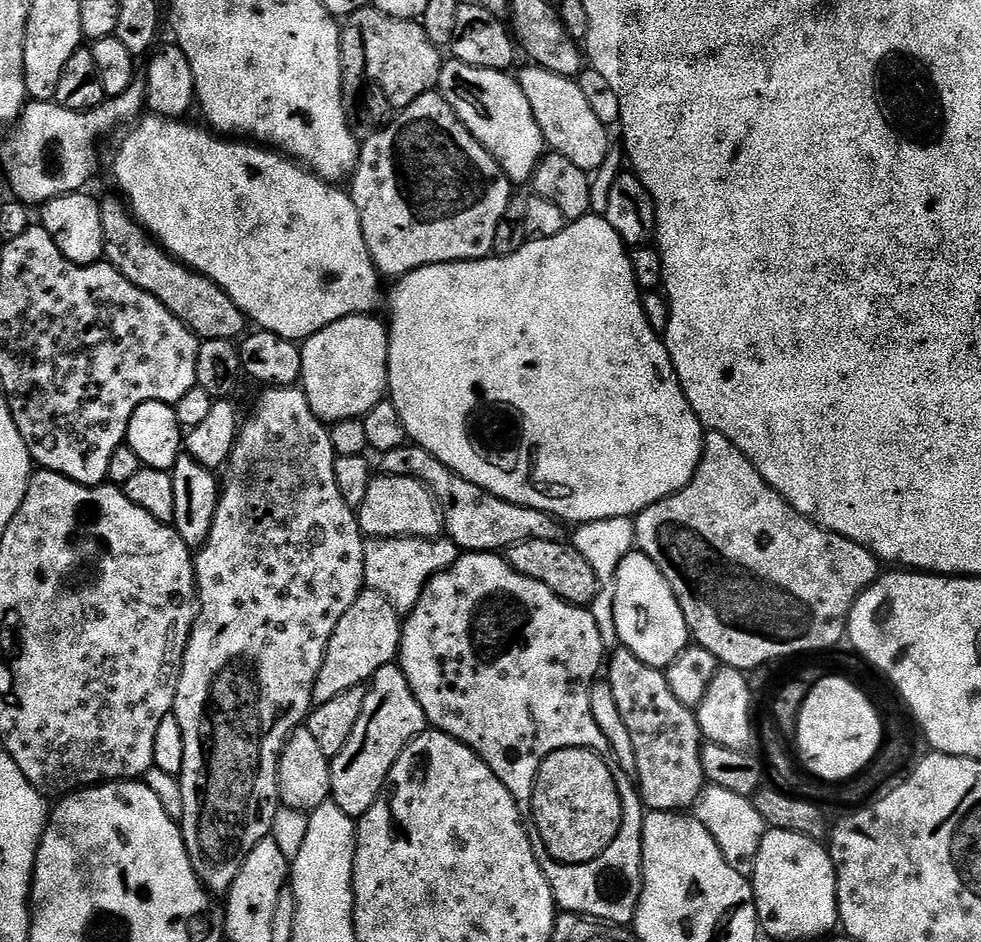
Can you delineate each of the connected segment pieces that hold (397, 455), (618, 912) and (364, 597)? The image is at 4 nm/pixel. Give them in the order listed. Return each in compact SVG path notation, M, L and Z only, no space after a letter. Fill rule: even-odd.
M406 442L398 446L398 450L390 450L379 457L379 471L385 476L413 476L430 490L430 494L440 507L444 519L444 532L447 539L456 543L457 549L464 552L503 553L518 542L527 540L554 540L561 534L561 521L555 516L537 508L527 508L514 502L506 502L486 490L482 486L474 486L474 482L466 482L450 466L438 462L430 450L422 450L422 446Z
M618 772L618 782L622 796L626 800L626 822L624 830L620 832L620 838L616 844L600 858L598 864L590 866L566 866L546 854L542 848L542 842L534 830L534 826L524 826L528 831L528 837L532 843L534 854L546 874L546 878L552 887L552 896L557 905L565 913L576 913L579 916L591 918L605 925L631 925L636 919L636 907L640 901L640 886L644 863L642 862L642 826L644 825L644 813L646 811L640 802L640 794L634 783L633 777L624 772Z
M371 590L361 592L354 606L342 614L342 622L338 622L338 630L334 630L330 646L326 646L326 658L322 658L322 670L318 670L318 678L314 682L313 705L330 702L337 694L359 684L367 685L382 666L393 663L400 655L401 627L401 613L396 612L382 594Z

